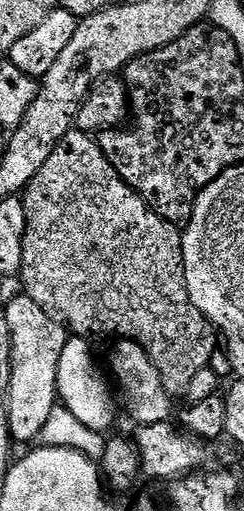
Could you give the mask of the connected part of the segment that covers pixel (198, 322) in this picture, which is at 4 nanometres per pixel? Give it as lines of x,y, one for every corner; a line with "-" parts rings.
77,127
71,129
68,135
64,135
64,139
60,139
60,143
52,151
52,155
48,155
48,163
44,163
44,167
40,167
40,171
36,171
36,175
27,183
21,198
25,209
25,233
24,254
18,279
19,282
22,281
23,294
32,299
47,317
60,323
73,336
88,339
93,337
92,335
112,335
113,338
136,342
137,345
144,347
145,353
149,355
152,363
160,372
161,381
171,398
183,398
196,373
209,364
209,357
219,348
220,337
215,326
192,303
191,296
188,295
187,276
184,275
181,228
164,220
134,188
124,183
116,171
116,167
112,167
112,163
108,163
97,140

